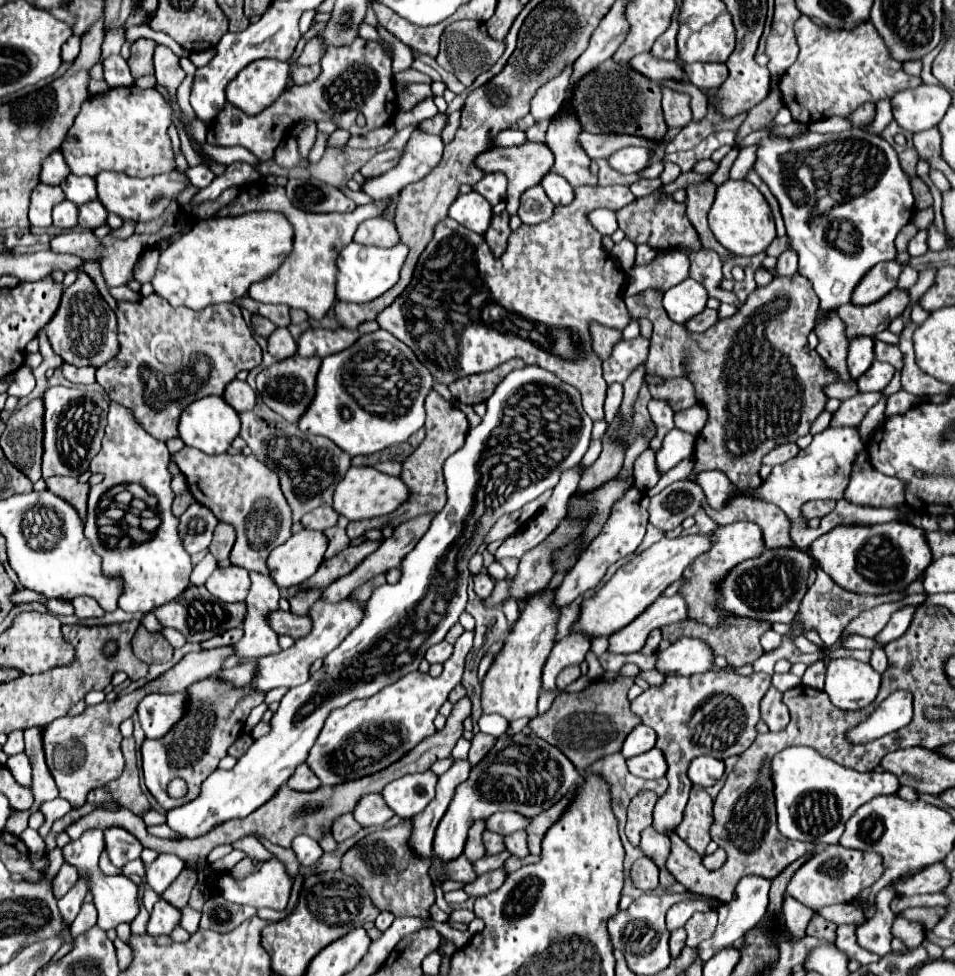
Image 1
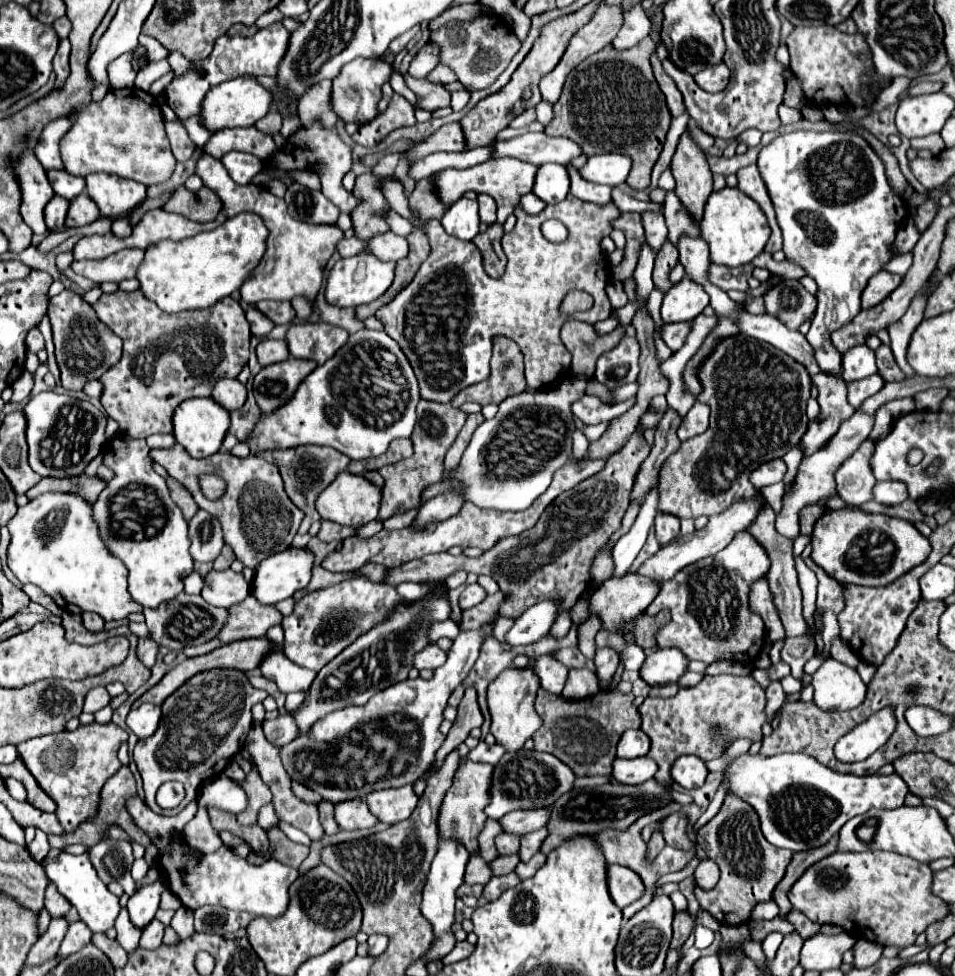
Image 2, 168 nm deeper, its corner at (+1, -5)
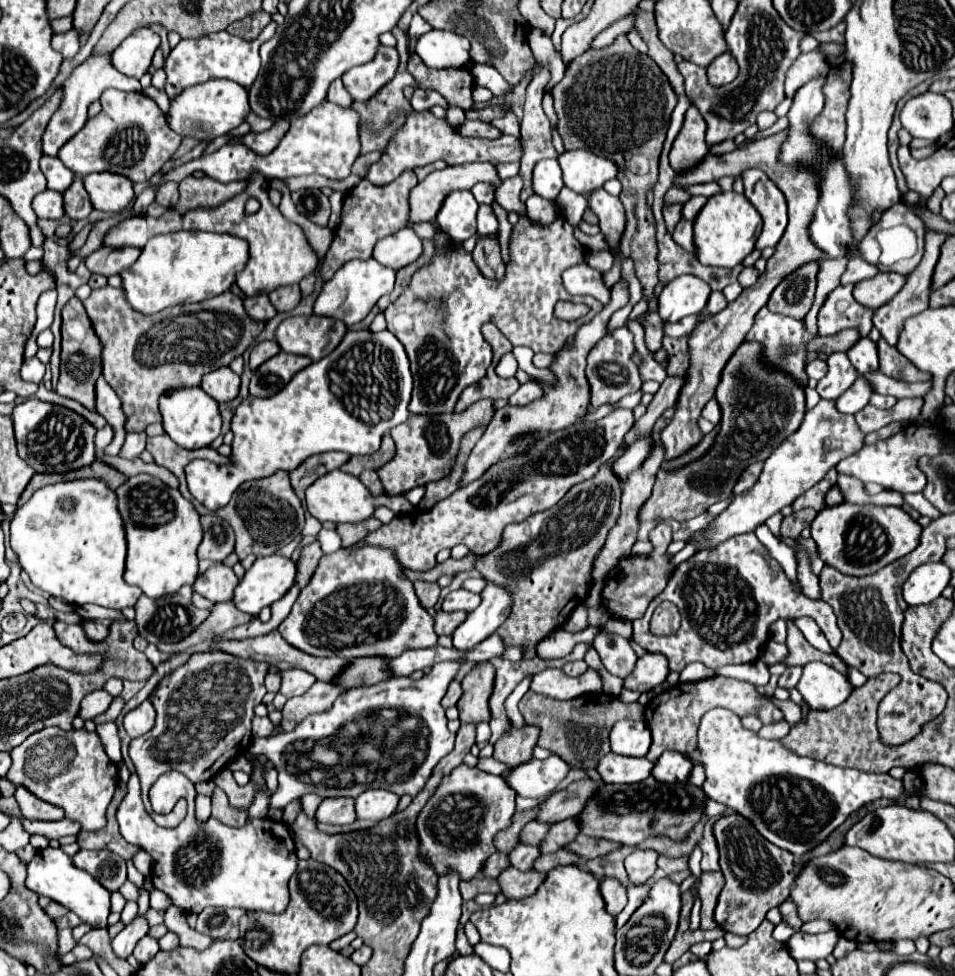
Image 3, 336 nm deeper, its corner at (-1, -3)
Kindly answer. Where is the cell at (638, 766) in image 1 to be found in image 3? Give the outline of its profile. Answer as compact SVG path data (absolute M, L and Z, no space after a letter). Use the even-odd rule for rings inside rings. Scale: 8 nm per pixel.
M608 753L598 763L598 773L602 775L604 783L638 783L652 775L654 763L646 757L624 757Z

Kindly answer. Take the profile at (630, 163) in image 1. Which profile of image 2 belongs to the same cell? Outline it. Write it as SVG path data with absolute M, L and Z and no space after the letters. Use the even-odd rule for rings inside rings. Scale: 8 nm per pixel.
M604 153L604 155L588 157L586 165L580 167L578 171L580 171L580 177L590 183L614 187L626 181L630 169L632 169L630 157L624 157L618 153Z

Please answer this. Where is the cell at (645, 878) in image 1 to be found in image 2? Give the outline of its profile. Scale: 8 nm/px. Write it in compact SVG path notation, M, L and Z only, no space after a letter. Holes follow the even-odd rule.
M608 865L608 891L612 901L624 909L626 905L634 903L636 899L640 899L644 895L644 885L640 881L640 877L634 871L628 871L626 867L618 867L618 865Z

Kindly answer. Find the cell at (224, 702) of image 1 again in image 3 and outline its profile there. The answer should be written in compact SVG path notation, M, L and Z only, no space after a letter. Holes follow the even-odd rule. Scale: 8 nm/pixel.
M220 651L194 653L182 667L166 675L154 695L152 703L156 707L156 725L142 737L132 739L130 759L142 783L142 801L152 819L162 827L178 825L187 813L185 799L180 799L168 815L158 815L152 810L148 791L154 781L166 771L180 771L192 783L210 781L220 769L228 765L242 749L252 741L250 723L254 719L254 707L262 703L266 695L264 675L268 671L266 663L246 661Z

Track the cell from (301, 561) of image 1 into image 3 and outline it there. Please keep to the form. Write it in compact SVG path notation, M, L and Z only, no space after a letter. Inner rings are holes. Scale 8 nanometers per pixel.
M258 557L238 583L238 589L234 591L234 603L244 613L258 615L264 607L270 607L290 591L296 581L296 571L296 561L290 557Z

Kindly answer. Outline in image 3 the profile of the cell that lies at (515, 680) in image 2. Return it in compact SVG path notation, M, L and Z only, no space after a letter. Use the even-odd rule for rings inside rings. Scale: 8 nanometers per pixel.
M510 723L510 731L506 731L498 743L494 745L494 757L512 769L514 765L520 765L522 761L532 759L532 749L538 741L540 729L534 725L516 727Z

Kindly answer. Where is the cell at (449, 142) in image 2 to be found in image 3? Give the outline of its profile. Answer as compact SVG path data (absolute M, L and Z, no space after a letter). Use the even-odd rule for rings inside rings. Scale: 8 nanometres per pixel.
M468 119L458 127L458 133L462 137L484 137L484 139L496 139L496 137L500 137L500 131L496 127L492 127L490 123L468 121Z

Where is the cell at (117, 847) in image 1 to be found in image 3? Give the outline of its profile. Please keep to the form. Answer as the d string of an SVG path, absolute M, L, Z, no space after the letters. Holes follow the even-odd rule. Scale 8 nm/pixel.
M80 849L72 859L74 865L86 869L108 891L118 891L126 881L126 861L110 849Z

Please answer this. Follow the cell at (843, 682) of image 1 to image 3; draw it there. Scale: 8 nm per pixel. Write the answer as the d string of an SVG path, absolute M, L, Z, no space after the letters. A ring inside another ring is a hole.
M814 661L804 667L804 673L798 681L798 691L812 709L828 711L842 705L854 687L844 673L838 673L826 663Z

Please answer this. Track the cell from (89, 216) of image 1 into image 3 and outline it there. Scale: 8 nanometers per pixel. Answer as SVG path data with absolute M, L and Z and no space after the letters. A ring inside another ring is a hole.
M76 177L74 185L64 193L64 211L70 219L86 219L92 213L92 203L90 197L82 185L82 179Z

